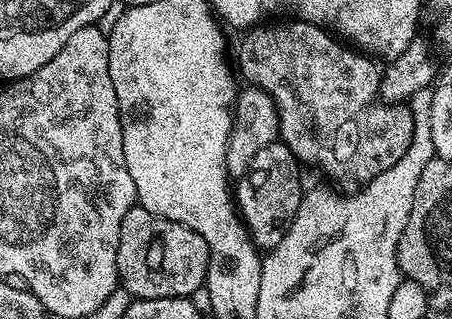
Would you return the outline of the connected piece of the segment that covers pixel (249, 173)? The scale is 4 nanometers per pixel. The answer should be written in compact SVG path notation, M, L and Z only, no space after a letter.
M278 139L263 147L263 151L251 159L247 171L236 182L235 208L258 250L275 248L295 219L303 196L300 171L297 156L285 146L284 141Z

